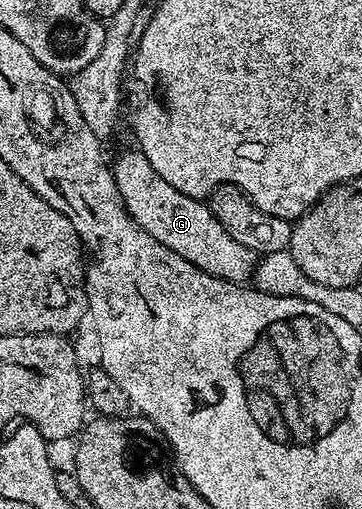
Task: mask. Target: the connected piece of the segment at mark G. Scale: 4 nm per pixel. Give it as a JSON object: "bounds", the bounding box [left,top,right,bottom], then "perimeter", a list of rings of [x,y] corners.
{"bounds":[110,148,258,283],"perimeter":[[[135,148],[128,149],[125,153],[117,155],[116,162],[113,160],[110,168],[118,183],[118,195],[122,195],[122,203],[126,211],[135,219],[138,227],[154,235],[154,239],[158,239],[162,247],[170,247],[170,251],[182,255],[182,259],[194,263],[194,267],[215,277],[221,277],[223,281],[244,283],[251,278],[258,260],[257,254],[232,239],[219,225],[218,219],[214,217],[209,206],[201,198],[187,197],[182,195],[182,191],[174,191],[174,187],[170,187],[170,183],[166,183],[166,179],[162,179],[162,175],[158,175],[154,167],[150,167],[150,159],[146,159],[146,155],[142,155]]]}

